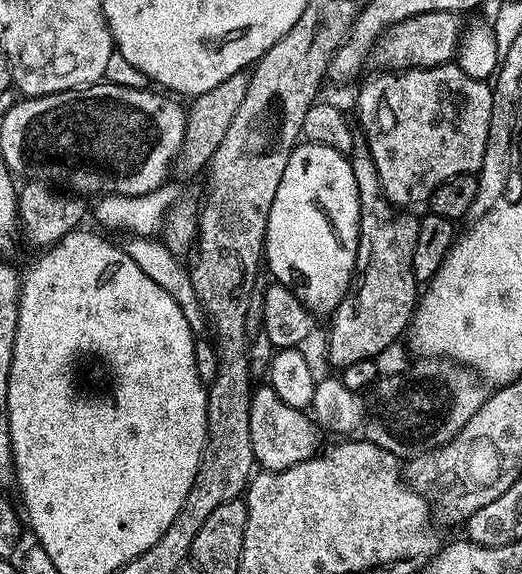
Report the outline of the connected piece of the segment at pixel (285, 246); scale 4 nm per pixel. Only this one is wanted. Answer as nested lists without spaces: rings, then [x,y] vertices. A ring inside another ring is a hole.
[[[298,143],[289,155],[287,170],[283,170],[283,179],[279,181],[279,190],[275,190],[275,202],[271,202],[271,214],[267,218],[263,260],[267,268],[269,264],[272,279],[292,288],[310,313],[328,317],[341,305],[355,279],[360,237],[359,186],[355,186],[350,157],[331,150],[331,146]]]

